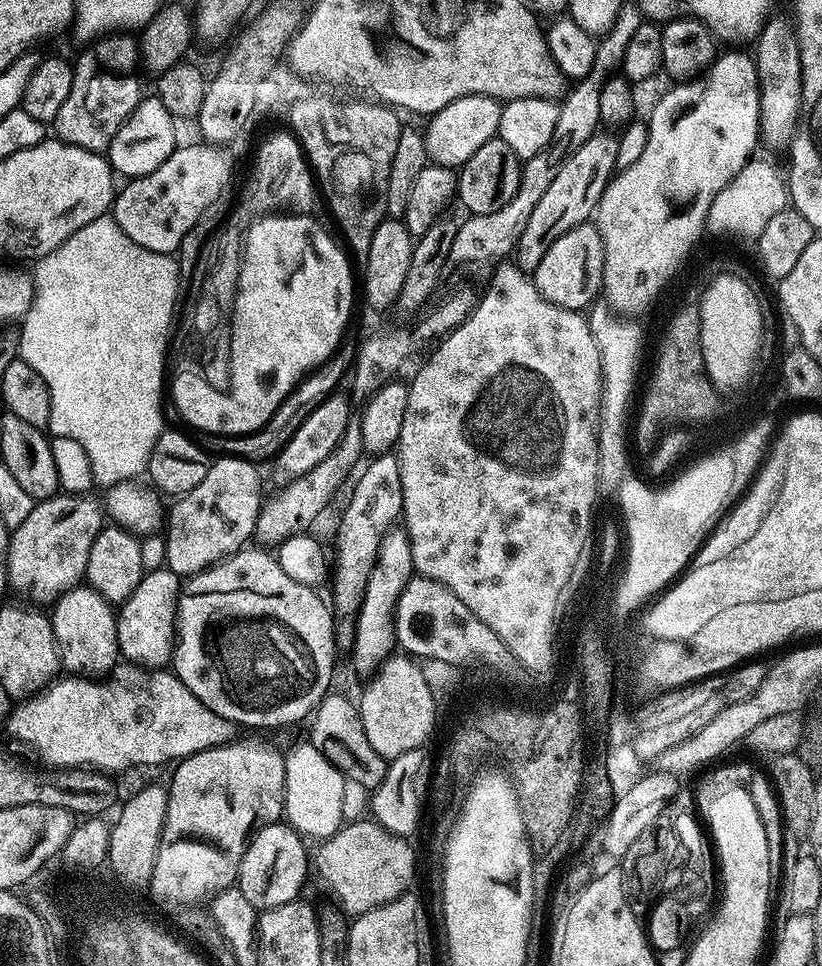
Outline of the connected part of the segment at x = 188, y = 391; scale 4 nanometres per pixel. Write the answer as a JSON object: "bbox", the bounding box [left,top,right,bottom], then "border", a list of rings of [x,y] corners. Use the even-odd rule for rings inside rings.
{"bbox":[170,214,352,436],"border":[[[269,214],[260,217],[254,223],[248,225],[248,234],[244,237],[244,255],[240,262],[240,277],[236,283],[236,301],[232,307],[232,341],[230,342],[230,358],[228,365],[232,371],[229,396],[223,396],[223,391],[217,390],[209,384],[202,376],[193,375],[192,380],[171,381],[170,396],[172,392],[172,404],[180,411],[180,416],[192,428],[200,428],[201,433],[215,432],[218,436],[244,436],[247,432],[257,432],[263,424],[282,406],[282,402],[288,397],[296,385],[304,379],[308,373],[314,371],[330,358],[330,354],[340,345],[340,340],[346,335],[344,328],[348,324],[348,319],[352,316],[352,268],[348,265],[350,256],[347,251],[338,243],[337,237],[327,232],[312,214]]]}

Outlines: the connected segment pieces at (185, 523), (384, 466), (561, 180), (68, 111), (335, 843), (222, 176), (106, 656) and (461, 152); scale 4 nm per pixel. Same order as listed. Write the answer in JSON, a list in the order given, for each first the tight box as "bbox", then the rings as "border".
[{"bbox":[164,456,262,578],"border":[[[220,456],[213,459],[206,470],[206,478],[194,486],[186,495],[175,501],[173,508],[166,512],[166,531],[168,541],[164,544],[164,552],[168,555],[166,567],[181,578],[196,575],[204,568],[228,559],[245,547],[256,535],[256,523],[262,509],[260,500],[260,472],[251,460],[243,460],[237,456]]]},{"bbox":[330,454,404,618],"border":[[[376,454],[369,460],[372,461],[359,469],[360,477],[359,472],[355,477],[356,489],[352,492],[352,501],[344,516],[344,525],[336,532],[336,569],[331,569],[330,580],[333,580],[332,592],[336,595],[334,612],[337,617],[352,618],[360,611],[362,598],[366,594],[366,582],[376,562],[378,546],[384,533],[404,511],[399,455]]]},{"bbox":[514,130,620,274],"border":[[[598,130],[561,160],[558,175],[550,181],[546,194],[542,194],[542,199],[534,206],[534,214],[530,214],[530,222],[526,222],[526,230],[522,230],[522,238],[514,249],[514,262],[525,274],[535,273],[546,250],[550,250],[566,230],[574,230],[574,226],[593,219],[602,194],[617,171],[620,138],[615,131],[612,132]]]},{"bbox":[55,52,146,153],"border":[[[84,52],[74,60],[70,94],[66,102],[62,102],[62,110],[58,110],[56,115],[55,135],[82,150],[107,153],[114,134],[118,134],[126,118],[140,105],[145,96],[146,92],[140,89],[140,84],[134,77],[103,72],[95,54]]]},{"bbox":[314,819,416,918],"border":[[[373,819],[356,820],[345,823],[333,836],[319,841],[317,852],[314,852],[314,876],[320,879],[320,884],[340,903],[342,911],[348,918],[361,916],[366,910],[374,910],[394,898],[403,896],[413,887],[412,879],[416,876],[416,856],[408,845],[407,839],[393,836],[385,831]]]},{"bbox":[110,146,230,253],"border":[[[177,146],[158,170],[129,179],[125,183],[128,185],[115,193],[110,215],[130,242],[151,252],[175,253],[202,210],[217,198],[223,184],[230,181],[228,156],[224,153],[227,151],[201,147]]]},{"bbox":[50,586,121,678],"border":[[[75,586],[61,593],[50,608],[50,619],[60,668],[85,678],[100,678],[112,671],[121,659],[116,629],[116,612],[102,594],[87,586]]]},{"bbox":[423,96,502,170],"border":[[[463,96],[450,106],[442,106],[427,121],[428,129],[423,129],[425,149],[428,159],[433,164],[440,164],[444,168],[459,170],[474,153],[486,146],[486,142],[497,139],[502,118],[501,101],[492,96]]]}]

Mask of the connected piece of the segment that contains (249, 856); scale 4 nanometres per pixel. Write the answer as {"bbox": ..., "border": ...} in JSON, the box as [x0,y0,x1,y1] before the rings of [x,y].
{"bbox":[238,822,310,910],"border":[[[277,822],[257,828],[242,854],[238,887],[258,910],[282,906],[297,899],[304,888],[304,879],[310,876],[310,852],[304,849],[305,837],[287,823]]]}

